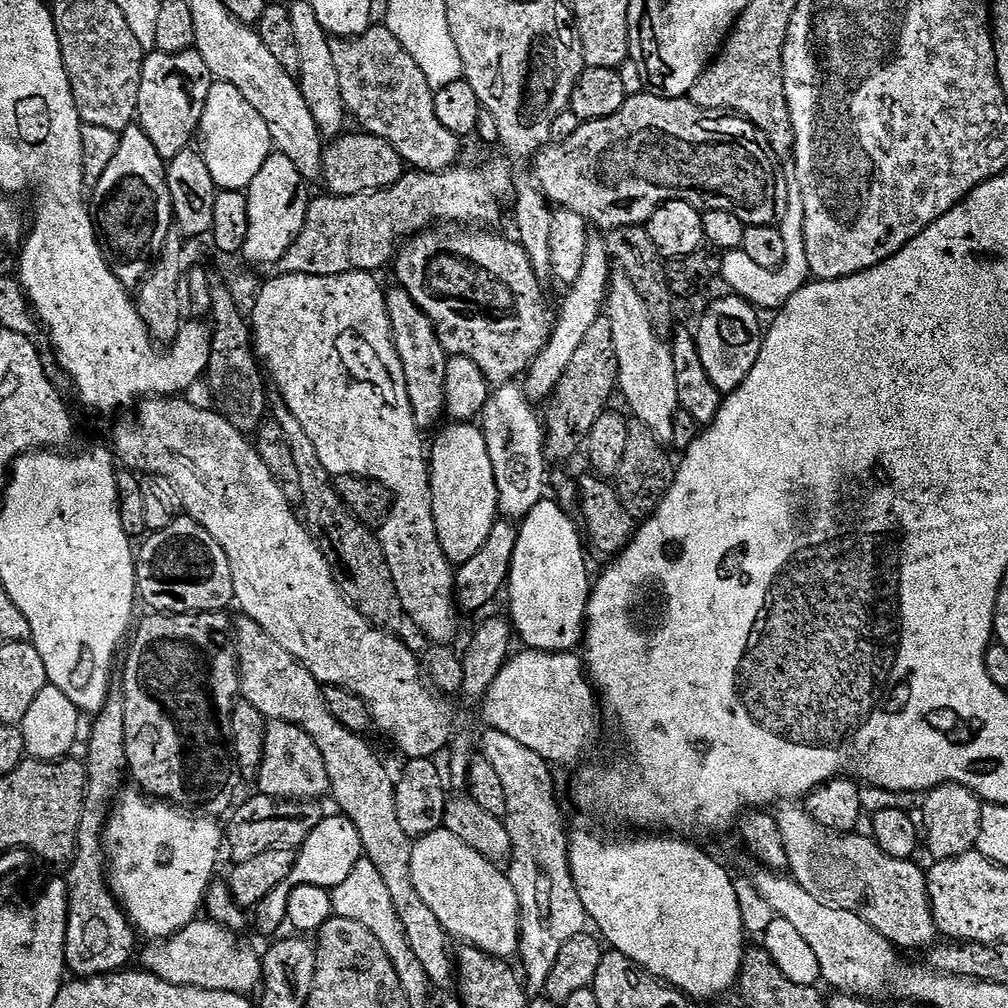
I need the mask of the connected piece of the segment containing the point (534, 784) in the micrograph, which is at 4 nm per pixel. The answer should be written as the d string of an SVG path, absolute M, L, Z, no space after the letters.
M488 730L485 733L484 740L482 736L482 754L486 758L486 762L490 762L490 766L494 766L494 770L500 776L506 793L506 814L502 819L506 826L506 834L510 834L510 846L512 847L512 859L506 865L506 875L510 886L514 886L514 894L518 894L518 906L520 907L520 950L518 960L524 963L525 973L523 972L523 975L526 977L527 987L532 990L535 990L535 988L540 990L543 989L546 978L550 978L550 970L554 970L554 962L558 962L558 950L562 950L562 946L566 942L570 942L570 938L574 938L579 932L585 931L589 927L588 911L586 906L582 906L582 897L578 894L578 886L574 886L574 878L570 870L570 862L568 861L570 832L569 829L564 829L564 812L560 809L559 802L556 801L556 780L552 777L553 769L547 760L542 759L538 754L534 754L534 750L526 750L526 746L522 746L522 742L518 742L518 738L510 738L510 734L502 734L495 730Z

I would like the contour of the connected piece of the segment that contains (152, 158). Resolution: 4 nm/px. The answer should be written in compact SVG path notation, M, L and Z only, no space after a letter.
M140 127L128 128L119 133L119 137L118 150L115 151L110 166L102 174L101 180L91 189L90 211L92 225L96 231L96 241L100 243L100 249L104 252L114 278L118 278L118 282L122 282L124 288L132 290L148 275L149 268L163 251L164 243L173 231L174 221L166 161L160 157L150 138L146 138L146 134Z

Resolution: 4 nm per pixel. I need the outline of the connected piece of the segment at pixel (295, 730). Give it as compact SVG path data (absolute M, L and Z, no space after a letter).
M273 720L266 730L266 746L262 754L262 766L255 778L260 784L259 795L273 796L275 800L303 800L316 802L329 795L330 778L326 774L326 762L322 762L322 750L302 730L293 724L281 720Z

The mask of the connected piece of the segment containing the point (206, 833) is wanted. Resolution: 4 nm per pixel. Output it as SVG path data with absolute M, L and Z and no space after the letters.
M139 790L125 791L115 801L104 825L104 855L108 882L112 893L120 901L121 908L128 915L141 937L149 936L152 942L166 940L181 932L191 920L201 915L208 886L213 883L216 872L216 859L222 856L222 845L226 836L215 819L207 815L191 816L183 812L183 807L173 806L159 798L149 798Z

